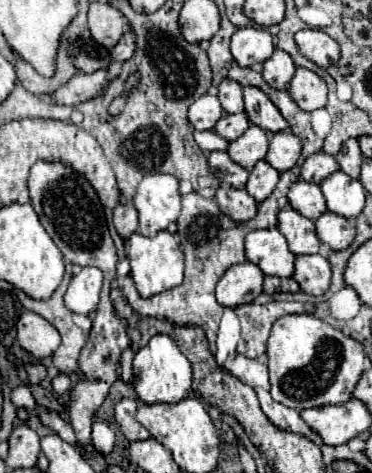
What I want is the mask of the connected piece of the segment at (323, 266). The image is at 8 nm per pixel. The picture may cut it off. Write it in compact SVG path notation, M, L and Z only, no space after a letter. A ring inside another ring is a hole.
M298 255L292 275L308 295L324 295L332 281L332 267L322 255Z

